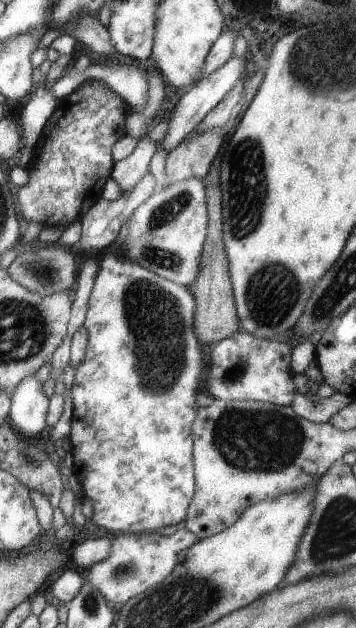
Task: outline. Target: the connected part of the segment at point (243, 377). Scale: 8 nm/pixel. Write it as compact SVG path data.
M234 332L212 346L206 394L224 401L250 400L290 406L297 391L291 369L292 348L286 342Z

